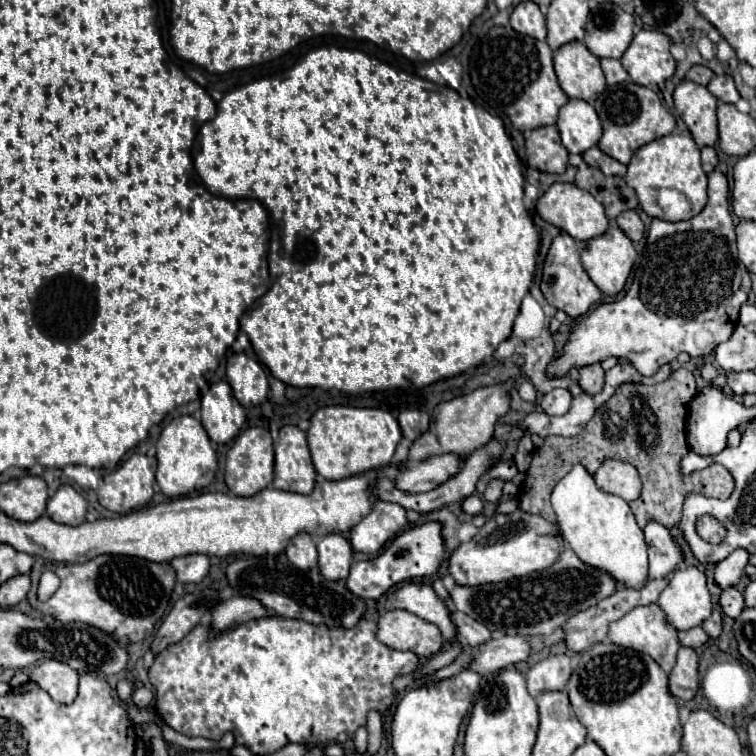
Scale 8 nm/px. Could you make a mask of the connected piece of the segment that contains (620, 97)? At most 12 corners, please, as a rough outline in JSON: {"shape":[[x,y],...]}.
{"shape":[[623,81],[595,101],[597,147],[627,165],[675,119],[649,87]]}

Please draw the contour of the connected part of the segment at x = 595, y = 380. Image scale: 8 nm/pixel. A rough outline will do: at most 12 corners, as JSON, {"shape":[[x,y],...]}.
{"shape":[[601,363],[579,371],[585,393],[601,393],[605,371]]}

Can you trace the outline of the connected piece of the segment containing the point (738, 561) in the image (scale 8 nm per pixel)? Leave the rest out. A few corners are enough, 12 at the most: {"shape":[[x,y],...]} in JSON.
{"shape":[[733,551],[715,565],[715,583],[721,589],[739,585],[749,553]]}

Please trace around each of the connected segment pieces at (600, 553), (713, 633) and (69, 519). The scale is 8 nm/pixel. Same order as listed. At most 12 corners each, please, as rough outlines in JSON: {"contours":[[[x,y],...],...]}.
{"contours":[[[583,465],[551,505],[571,549],[625,587],[647,581],[647,545],[625,499]],[[713,611],[703,623],[711,639],[721,633],[721,613]],[[71,485],[47,501],[47,515],[63,525],[85,523],[87,501]]]}

